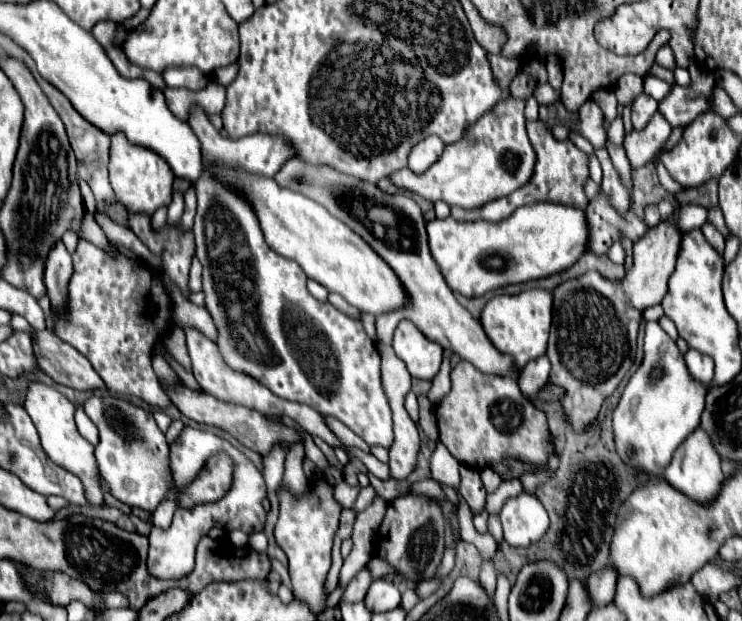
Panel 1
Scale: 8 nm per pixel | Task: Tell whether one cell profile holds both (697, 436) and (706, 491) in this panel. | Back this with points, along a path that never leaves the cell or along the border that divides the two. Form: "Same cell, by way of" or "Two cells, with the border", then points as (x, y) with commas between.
Same cell, by way of (697, 470)

